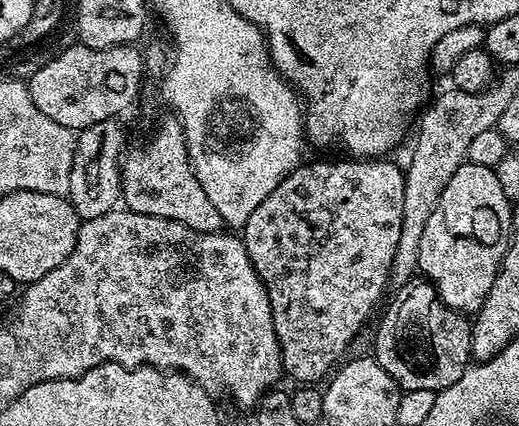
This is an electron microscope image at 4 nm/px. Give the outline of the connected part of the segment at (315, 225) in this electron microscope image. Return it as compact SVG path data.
M392 159L343 160L336 161L333 165L328 161L312 161L309 165L307 163L297 165L288 176L282 179L282 183L278 183L278 187L274 187L274 191L270 191L270 195L266 195L266 199L262 199L262 203L258 203L258 207L254 207L254 215L250 215L250 219L246 219L242 227L242 240L250 255L250 263L254 263L254 271L259 275L260 282L264 284L264 290L270 299L274 335L280 344L284 373L292 376L296 381L322 380L323 382L333 372L334 367L341 364L348 344L359 335L360 328L371 319L372 312L374 317L378 306L385 300L384 288L389 288L394 251L398 251L398 238L402 235L404 169L397 166Z

